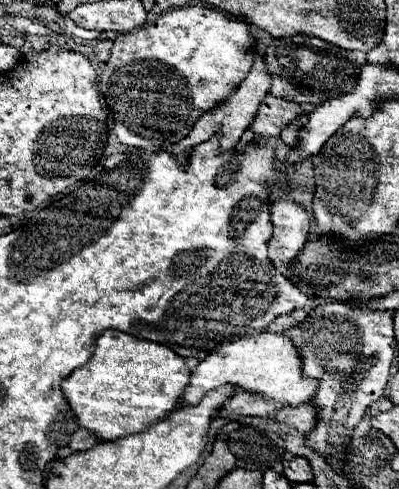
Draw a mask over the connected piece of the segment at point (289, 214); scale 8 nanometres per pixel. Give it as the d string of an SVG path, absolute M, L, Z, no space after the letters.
M286 199L274 201L270 211L274 233L268 241L268 257L272 263L290 263L306 243L306 237L312 229L312 221L304 207Z

